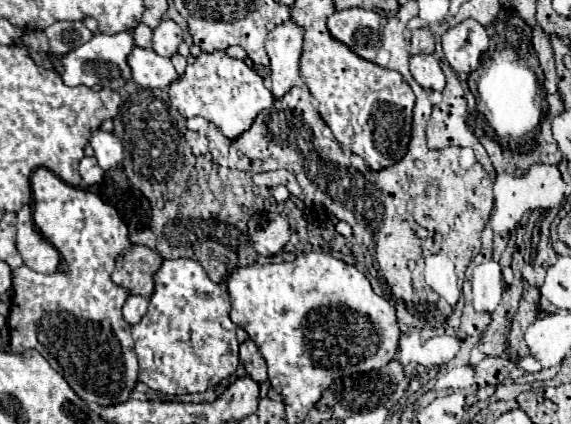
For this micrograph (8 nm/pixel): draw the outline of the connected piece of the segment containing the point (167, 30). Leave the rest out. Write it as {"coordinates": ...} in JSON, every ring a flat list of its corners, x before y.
{"coordinates":[[162,18,162,22,154,30,154,52,170,58,178,50,180,42,182,42,180,26,170,18]]}

